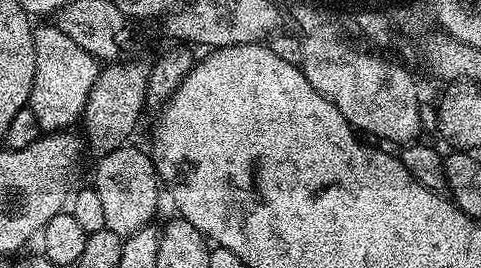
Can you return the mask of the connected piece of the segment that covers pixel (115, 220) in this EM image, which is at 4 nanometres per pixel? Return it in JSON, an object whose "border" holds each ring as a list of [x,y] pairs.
{"border":[[[122,146],[111,150],[96,162],[91,186],[99,194],[103,206],[105,228],[115,230],[115,234],[127,237],[154,223],[153,215],[157,212],[157,199],[163,196],[157,178],[157,168],[153,157],[141,148]]]}

